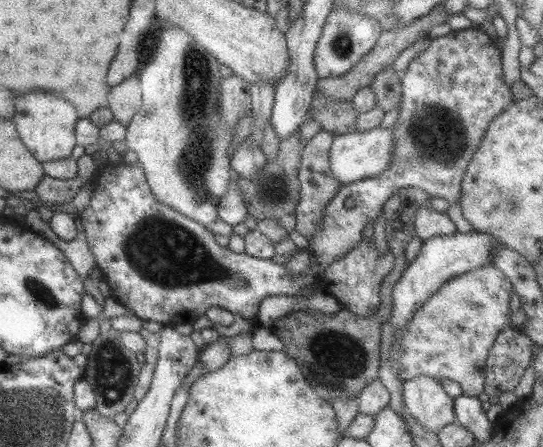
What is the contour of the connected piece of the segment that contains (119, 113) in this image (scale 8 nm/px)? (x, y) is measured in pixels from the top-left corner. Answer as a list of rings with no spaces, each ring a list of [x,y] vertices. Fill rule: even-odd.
[[[131,76],[111,87],[106,107],[112,112],[113,119],[128,125],[132,116],[141,106],[141,88],[136,77]]]

